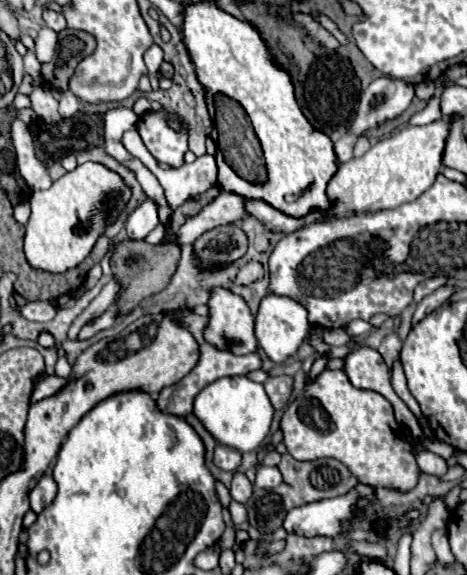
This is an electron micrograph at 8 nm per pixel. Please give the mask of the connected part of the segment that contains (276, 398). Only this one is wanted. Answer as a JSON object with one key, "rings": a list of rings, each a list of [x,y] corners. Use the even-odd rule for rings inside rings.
{"rings":[[[268,377],[264,381],[264,389],[266,389],[274,409],[284,409],[290,401],[292,379],[290,377]]]}

